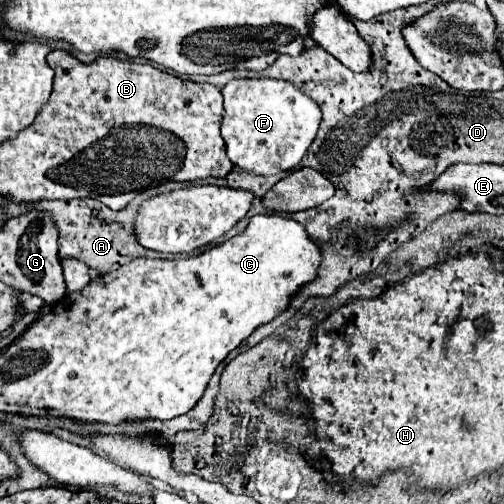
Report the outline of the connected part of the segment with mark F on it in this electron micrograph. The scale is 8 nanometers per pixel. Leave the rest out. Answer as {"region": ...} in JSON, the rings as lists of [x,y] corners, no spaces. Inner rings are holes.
{"region":[[[234,78],[220,92],[224,96],[220,134],[236,168],[270,176],[290,170],[290,166],[274,166],[274,162],[302,160],[322,120],[318,102],[294,84],[276,78]]]}

